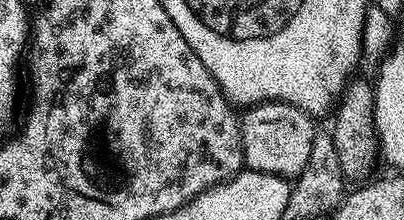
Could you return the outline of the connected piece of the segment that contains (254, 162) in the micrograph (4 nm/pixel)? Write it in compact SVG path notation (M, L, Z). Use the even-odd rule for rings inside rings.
M280 100L247 107L241 113L242 159L245 167L252 172L272 174L279 178L297 178L308 166L308 154L312 154L312 142L316 127L311 113Z

